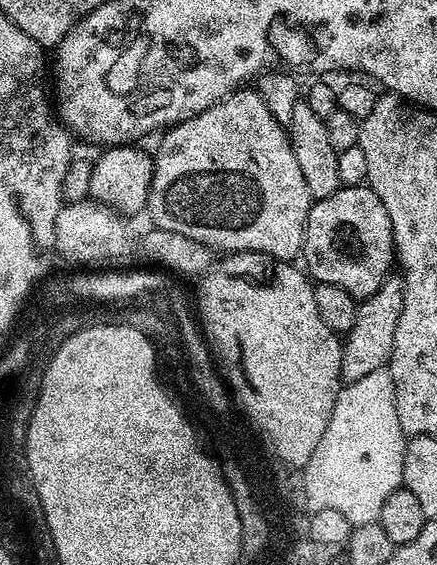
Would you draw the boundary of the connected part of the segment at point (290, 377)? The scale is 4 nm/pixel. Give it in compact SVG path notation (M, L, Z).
M239 251L227 254L225 257L215 262L197 280L198 283L198 309L196 305L196 315L200 320L200 328L205 340L209 344L213 358L224 376L230 391L242 391L242 399L246 399L246 407L266 423L266 431L274 435L274 443L278 443L280 452L279 460L287 468L305 468L306 462L316 453L316 445L320 445L320 437L324 437L324 429L328 429L328 421L332 417L332 409L336 405L336 397L343 386L342 377L342 345L343 340L320 318L320 313L316 309L316 297L314 296L314 283L301 270L294 268L295 264L281 259L272 259L269 255L259 255L257 251Z

